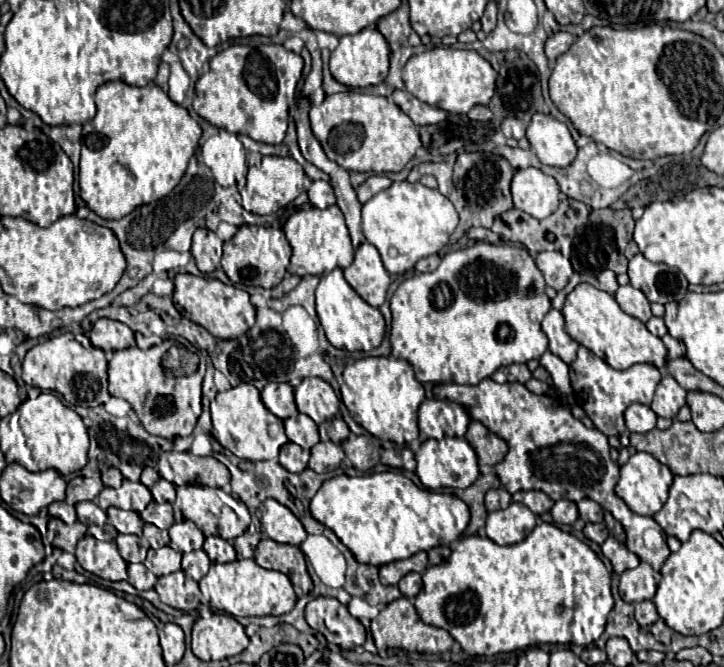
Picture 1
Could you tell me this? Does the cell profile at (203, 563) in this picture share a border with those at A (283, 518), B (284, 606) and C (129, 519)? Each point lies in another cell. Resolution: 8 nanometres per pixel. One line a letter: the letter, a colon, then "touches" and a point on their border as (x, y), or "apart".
A: apart
B: touches (205, 574)
C: apart

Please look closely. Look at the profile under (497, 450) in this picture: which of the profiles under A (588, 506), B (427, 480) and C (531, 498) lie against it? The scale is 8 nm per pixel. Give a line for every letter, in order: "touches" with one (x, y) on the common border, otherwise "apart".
A: apart
B: touches (475, 452)
C: apart

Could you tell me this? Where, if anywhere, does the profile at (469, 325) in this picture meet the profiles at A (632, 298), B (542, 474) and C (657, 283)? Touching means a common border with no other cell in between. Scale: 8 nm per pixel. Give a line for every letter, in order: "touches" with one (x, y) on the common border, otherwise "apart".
A: apart
B: touches (463, 384)
C: apart

